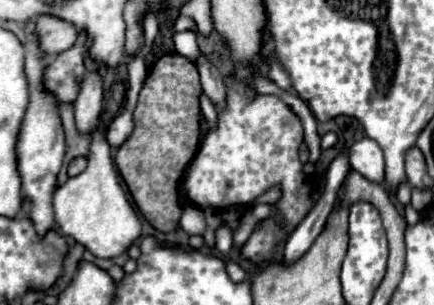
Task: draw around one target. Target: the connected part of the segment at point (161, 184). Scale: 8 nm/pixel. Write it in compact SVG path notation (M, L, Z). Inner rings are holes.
M163 55L151 69L135 107L135 131L119 147L115 165L129 187L141 215L163 233L179 227L183 213L181 179L201 143L201 81L193 61L183 55Z

